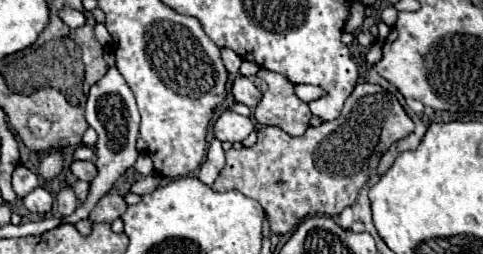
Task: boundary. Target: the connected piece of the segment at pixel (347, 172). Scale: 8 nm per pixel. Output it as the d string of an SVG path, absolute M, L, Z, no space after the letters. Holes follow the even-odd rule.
M356 84L354 92L344 102L340 116L332 122L322 122L320 126L310 126L302 136L290 136L276 126L264 126L258 130L258 142L250 148L230 148L226 150L226 166L218 174L212 184L214 192L228 192L238 190L248 198L254 198L262 204L268 214L268 222L272 232L286 234L292 232L294 226L304 220L306 216L326 214L336 216L344 208L356 202L360 188L366 184L368 176L376 170L380 156L390 148L390 144L406 138L414 130L414 122L408 118L400 102L394 94L386 92L382 86L376 84ZM282 180L284 184L278 186L276 182Z

